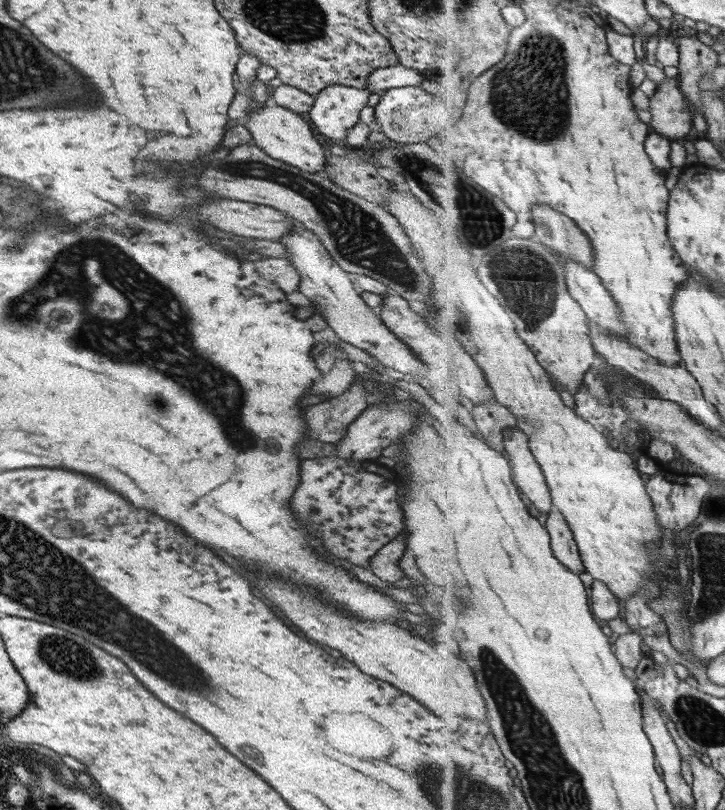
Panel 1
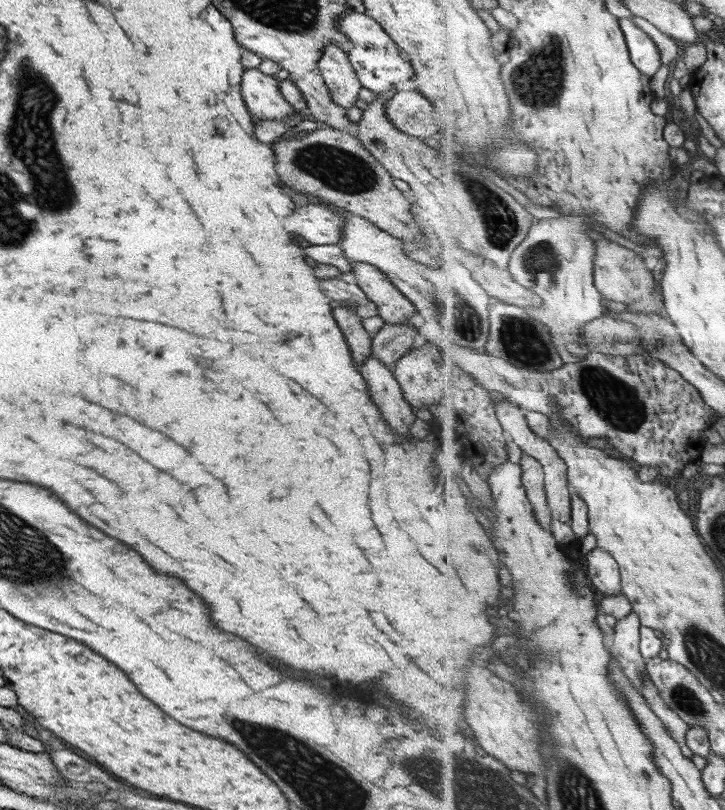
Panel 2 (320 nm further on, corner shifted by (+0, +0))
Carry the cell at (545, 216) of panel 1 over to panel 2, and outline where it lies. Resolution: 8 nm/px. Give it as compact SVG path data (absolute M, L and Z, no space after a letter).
M608 239L596 240L596 247L595 284L605 298L622 302L626 304L628 310L641 314L644 312L663 314L663 310L666 311L661 283L655 285L655 274L647 266L643 256Z

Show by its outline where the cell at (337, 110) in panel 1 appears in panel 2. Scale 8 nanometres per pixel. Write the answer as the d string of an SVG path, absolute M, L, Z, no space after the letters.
M327 44L323 48L320 60L317 61L317 66L332 101L343 110L354 106L361 85L353 72L353 67L349 65L346 48Z

